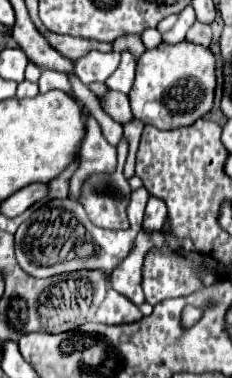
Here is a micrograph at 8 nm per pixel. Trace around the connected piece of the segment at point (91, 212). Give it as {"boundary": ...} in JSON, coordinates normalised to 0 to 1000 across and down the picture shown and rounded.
{"boundary":[[[526,370],[509,381],[509,439],[500,439],[500,450],[474,455],[474,460],[397,460],[353,487],[336,534],[379,561],[379,577],[405,593],[422,593],[431,603],[547,608],[560,601],[552,571],[543,571],[543,550],[552,550],[552,529],[560,529],[560,508],[569,503],[560,503],[552,476],[526,460],[526,444],[534,444],[534,429],[543,429],[543,407],[552,407],[552,376]]]}

